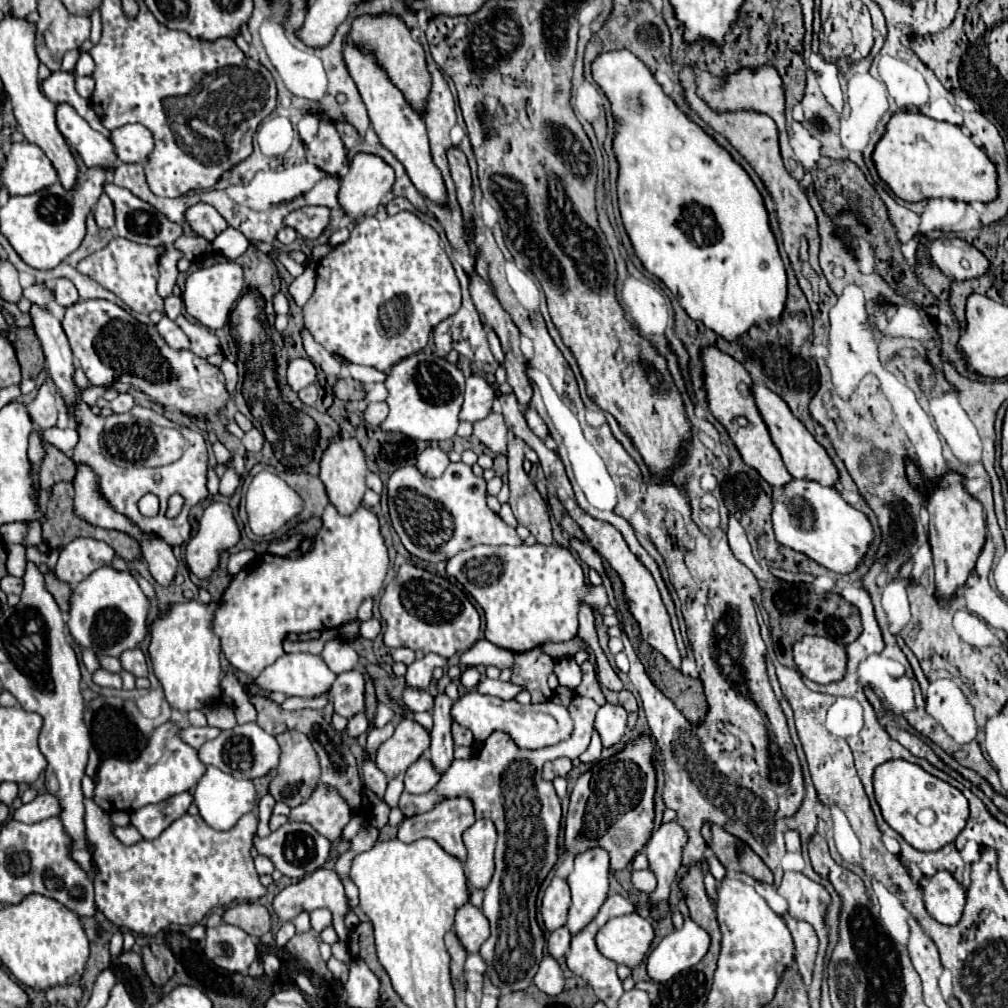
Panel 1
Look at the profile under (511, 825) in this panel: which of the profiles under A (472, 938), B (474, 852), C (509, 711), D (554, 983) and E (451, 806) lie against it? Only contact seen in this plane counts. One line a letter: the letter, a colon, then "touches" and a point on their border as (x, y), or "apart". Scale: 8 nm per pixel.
A: touches (489, 928)
B: touches (494, 848)
C: touches (534, 748)
D: touches (537, 969)
E: touches (447, 797)

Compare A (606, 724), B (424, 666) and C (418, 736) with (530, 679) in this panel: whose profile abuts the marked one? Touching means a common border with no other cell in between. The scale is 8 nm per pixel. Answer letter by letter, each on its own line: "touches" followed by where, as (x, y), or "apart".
A: apart
B: apart
C: apart

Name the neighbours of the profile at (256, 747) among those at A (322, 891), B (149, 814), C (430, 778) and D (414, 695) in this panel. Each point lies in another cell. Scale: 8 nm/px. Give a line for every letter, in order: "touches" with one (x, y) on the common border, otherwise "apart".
A: apart
B: apart
C: apart
D: apart

